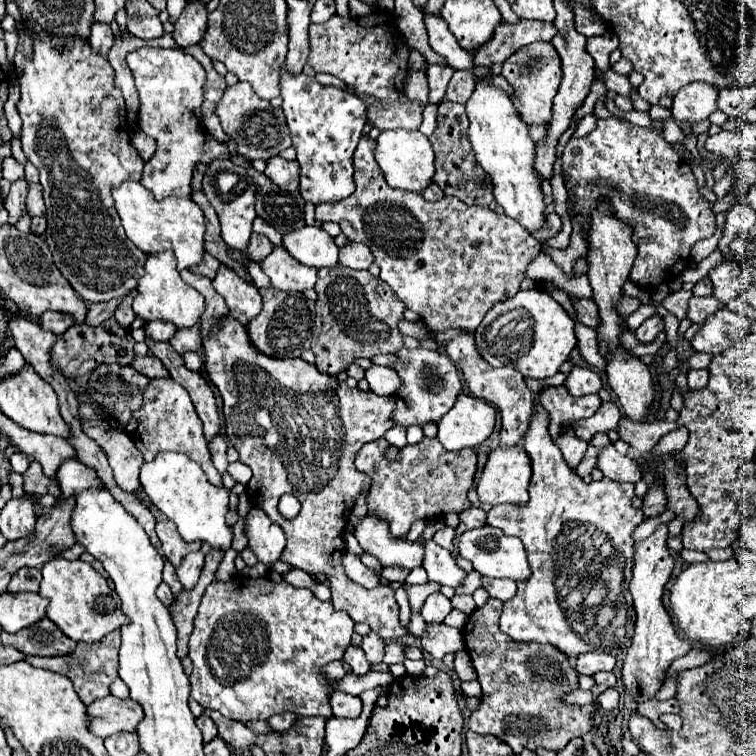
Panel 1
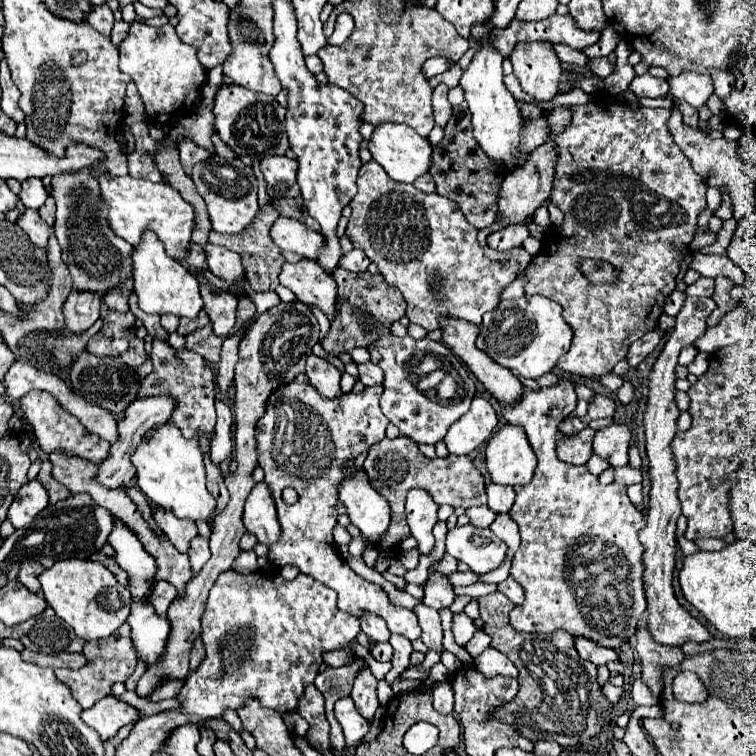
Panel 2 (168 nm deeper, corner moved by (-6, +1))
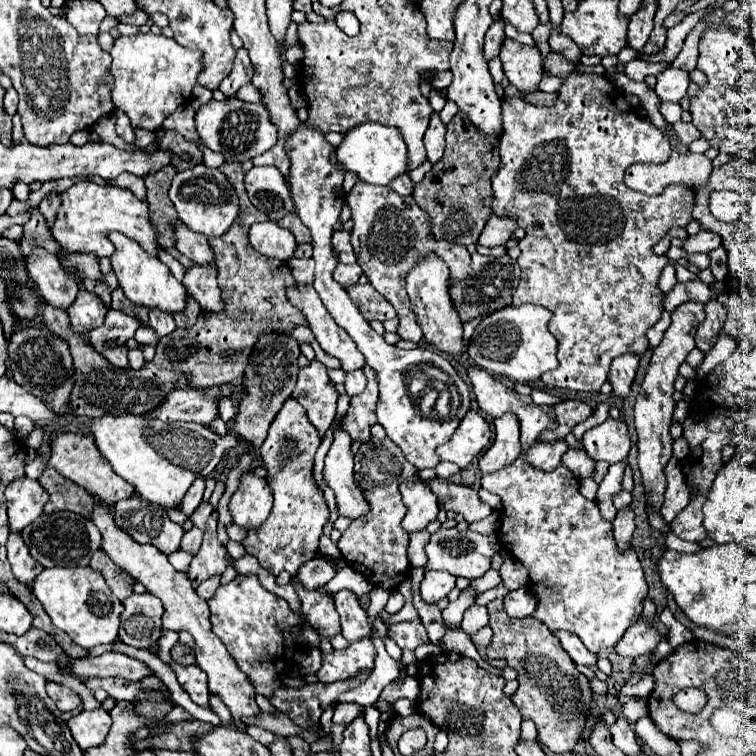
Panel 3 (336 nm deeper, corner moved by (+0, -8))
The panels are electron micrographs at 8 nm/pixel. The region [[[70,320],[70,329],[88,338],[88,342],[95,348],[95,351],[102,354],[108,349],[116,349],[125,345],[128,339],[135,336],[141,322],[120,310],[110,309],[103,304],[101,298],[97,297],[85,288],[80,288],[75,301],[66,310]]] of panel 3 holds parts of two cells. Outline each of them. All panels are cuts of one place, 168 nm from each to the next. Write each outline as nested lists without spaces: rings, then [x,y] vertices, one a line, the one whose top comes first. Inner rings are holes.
[[[81,287],[66,312],[71,331],[87,337],[89,332],[103,325],[108,310],[101,298]]]
[[[108,310],[103,325],[88,333],[88,342],[95,351],[102,354],[108,349],[125,345],[128,339],[135,336],[141,322],[120,310]]]

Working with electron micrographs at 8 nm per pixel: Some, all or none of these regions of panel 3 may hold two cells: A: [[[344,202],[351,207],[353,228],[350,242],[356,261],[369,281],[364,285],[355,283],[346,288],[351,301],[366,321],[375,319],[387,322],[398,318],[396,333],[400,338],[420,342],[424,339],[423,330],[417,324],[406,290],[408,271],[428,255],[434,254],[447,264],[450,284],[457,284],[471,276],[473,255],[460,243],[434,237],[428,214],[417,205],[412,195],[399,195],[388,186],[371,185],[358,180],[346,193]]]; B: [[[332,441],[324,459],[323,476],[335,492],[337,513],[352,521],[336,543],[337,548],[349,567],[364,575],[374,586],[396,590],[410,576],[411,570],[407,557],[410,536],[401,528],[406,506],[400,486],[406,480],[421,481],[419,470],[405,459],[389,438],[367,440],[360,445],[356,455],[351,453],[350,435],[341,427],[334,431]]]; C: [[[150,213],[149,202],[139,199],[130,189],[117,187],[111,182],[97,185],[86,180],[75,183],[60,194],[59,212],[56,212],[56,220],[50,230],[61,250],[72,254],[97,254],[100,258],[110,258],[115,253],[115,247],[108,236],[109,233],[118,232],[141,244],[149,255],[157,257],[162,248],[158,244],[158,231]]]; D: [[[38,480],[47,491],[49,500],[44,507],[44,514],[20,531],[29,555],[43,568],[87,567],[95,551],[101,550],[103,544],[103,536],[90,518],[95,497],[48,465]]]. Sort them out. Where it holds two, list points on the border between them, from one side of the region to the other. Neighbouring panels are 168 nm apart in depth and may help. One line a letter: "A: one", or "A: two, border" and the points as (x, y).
A: two, border (367, 282), (390, 304), (394, 309), (396, 317)
B: two, border (354, 455), (354, 481), (368, 502), (369, 509), (363, 516), (356, 518), (352, 522)
C: one
D: two, border (44, 514), (66, 509), (73, 510), (89, 518)

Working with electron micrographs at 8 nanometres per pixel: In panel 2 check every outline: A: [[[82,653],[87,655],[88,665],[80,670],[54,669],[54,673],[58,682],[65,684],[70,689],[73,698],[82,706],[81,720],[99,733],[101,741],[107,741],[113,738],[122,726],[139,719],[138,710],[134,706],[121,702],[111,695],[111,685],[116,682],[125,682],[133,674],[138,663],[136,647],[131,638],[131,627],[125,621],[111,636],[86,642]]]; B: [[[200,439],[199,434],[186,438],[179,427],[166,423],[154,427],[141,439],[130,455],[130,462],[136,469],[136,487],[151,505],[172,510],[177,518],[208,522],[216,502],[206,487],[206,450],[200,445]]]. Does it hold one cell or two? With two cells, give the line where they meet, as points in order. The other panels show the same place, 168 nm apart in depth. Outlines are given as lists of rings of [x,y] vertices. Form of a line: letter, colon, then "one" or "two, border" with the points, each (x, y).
A: two, border (110, 694), (99, 698), (89, 707), (83, 709)
B: one

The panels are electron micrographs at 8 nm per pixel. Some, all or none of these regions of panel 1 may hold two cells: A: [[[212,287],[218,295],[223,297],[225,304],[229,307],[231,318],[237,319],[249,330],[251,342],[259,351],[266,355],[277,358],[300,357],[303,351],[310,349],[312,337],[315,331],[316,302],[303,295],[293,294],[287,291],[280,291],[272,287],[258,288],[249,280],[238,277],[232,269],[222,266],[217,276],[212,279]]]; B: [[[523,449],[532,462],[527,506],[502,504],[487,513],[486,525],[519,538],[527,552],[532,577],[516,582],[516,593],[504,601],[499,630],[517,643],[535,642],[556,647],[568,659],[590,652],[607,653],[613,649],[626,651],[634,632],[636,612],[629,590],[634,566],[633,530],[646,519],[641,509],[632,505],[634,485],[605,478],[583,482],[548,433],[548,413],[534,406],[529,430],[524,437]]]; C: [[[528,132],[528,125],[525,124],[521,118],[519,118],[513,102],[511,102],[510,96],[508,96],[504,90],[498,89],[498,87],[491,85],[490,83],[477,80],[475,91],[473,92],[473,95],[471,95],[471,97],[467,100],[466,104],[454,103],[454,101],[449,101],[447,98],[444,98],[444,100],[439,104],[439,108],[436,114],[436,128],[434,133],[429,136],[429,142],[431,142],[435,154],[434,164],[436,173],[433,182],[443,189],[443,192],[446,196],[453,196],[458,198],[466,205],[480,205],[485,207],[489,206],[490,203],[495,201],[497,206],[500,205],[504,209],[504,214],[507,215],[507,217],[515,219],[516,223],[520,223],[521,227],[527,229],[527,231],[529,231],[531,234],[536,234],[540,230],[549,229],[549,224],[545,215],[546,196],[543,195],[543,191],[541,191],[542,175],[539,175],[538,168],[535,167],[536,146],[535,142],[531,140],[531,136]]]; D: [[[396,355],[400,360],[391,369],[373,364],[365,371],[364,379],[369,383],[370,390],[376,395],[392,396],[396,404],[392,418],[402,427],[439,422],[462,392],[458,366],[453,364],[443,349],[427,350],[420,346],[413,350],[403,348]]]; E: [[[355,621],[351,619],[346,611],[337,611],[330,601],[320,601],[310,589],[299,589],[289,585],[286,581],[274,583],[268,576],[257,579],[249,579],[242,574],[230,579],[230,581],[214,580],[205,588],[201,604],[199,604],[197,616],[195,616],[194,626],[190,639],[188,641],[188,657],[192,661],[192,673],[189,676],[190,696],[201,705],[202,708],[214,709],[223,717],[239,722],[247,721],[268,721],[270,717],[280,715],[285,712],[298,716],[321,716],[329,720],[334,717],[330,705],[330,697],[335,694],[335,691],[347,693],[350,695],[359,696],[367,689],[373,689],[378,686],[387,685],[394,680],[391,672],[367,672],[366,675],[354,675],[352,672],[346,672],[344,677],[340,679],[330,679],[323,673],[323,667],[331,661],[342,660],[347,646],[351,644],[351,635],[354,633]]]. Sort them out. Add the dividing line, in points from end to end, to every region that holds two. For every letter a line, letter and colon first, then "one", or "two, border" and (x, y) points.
A: two, border (258, 288), (262, 308), (246, 326)
B: one
C: two, border (465, 104), (468, 123), (467, 137), (476, 162), (490, 177), (494, 200)
D: two, border (392, 367), (402, 382), (401, 386), (391, 395)
E: one

